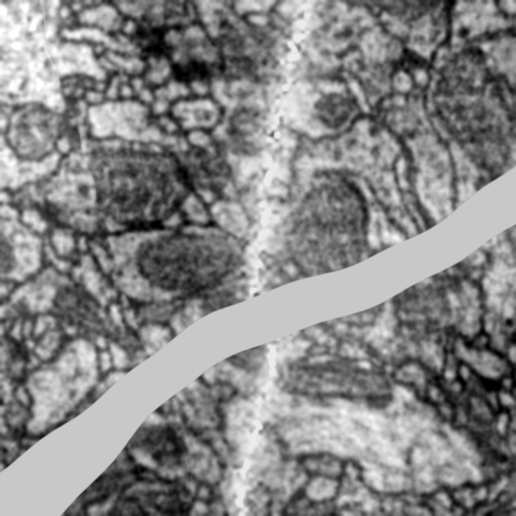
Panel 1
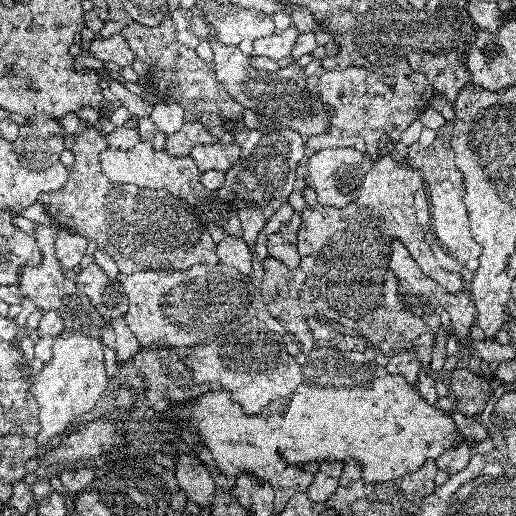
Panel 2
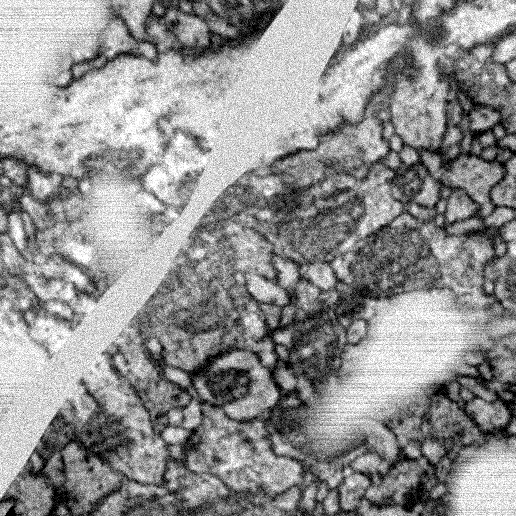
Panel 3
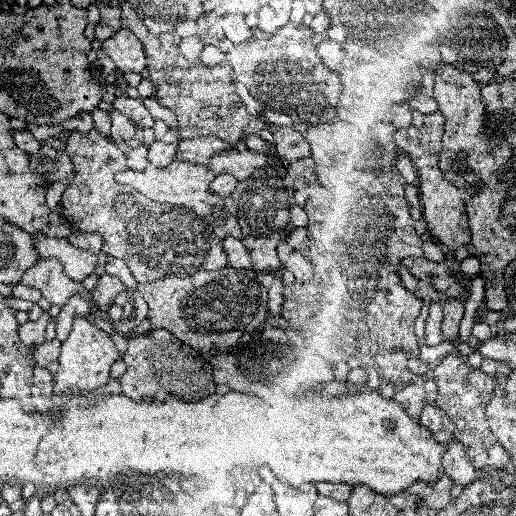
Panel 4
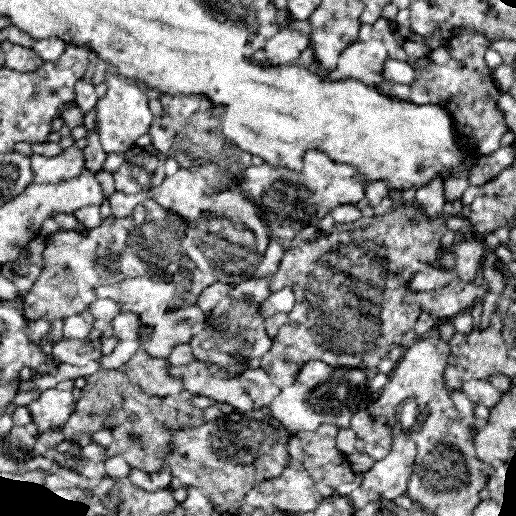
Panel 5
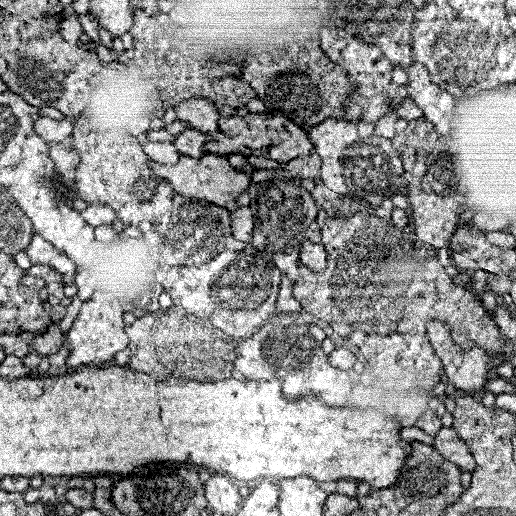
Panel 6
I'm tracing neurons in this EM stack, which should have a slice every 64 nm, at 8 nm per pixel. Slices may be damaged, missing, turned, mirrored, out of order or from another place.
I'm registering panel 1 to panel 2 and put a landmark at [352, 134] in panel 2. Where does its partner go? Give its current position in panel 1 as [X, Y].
[338, 63]

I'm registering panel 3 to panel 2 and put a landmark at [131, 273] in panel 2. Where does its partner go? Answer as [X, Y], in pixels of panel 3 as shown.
[400, 214]

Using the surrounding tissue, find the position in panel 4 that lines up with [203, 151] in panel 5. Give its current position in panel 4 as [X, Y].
[173, 346]

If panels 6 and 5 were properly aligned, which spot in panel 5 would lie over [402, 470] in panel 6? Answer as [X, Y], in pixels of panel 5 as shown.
[445, 133]

